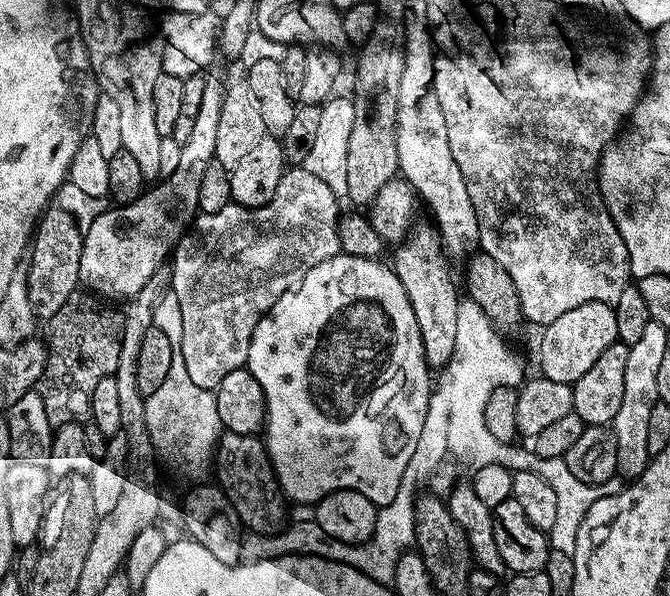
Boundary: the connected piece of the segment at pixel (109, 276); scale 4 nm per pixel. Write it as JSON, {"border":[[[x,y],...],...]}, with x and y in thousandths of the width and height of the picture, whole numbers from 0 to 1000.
{"border":[[[309,122],[301,178],[296,178],[296,198],[290,201],[284,232],[278,232],[278,238],[269,245],[260,292],[228,307],[200,339],[163,347],[161,354],[146,359],[131,383],[124,384],[119,477],[133,492],[167,507],[196,503],[212,480],[218,480],[230,456],[248,443],[278,384],[291,371],[299,347],[296,312],[301,312],[307,279],[319,273],[325,198],[331,198],[336,146],[337,133],[331,122]]]}

